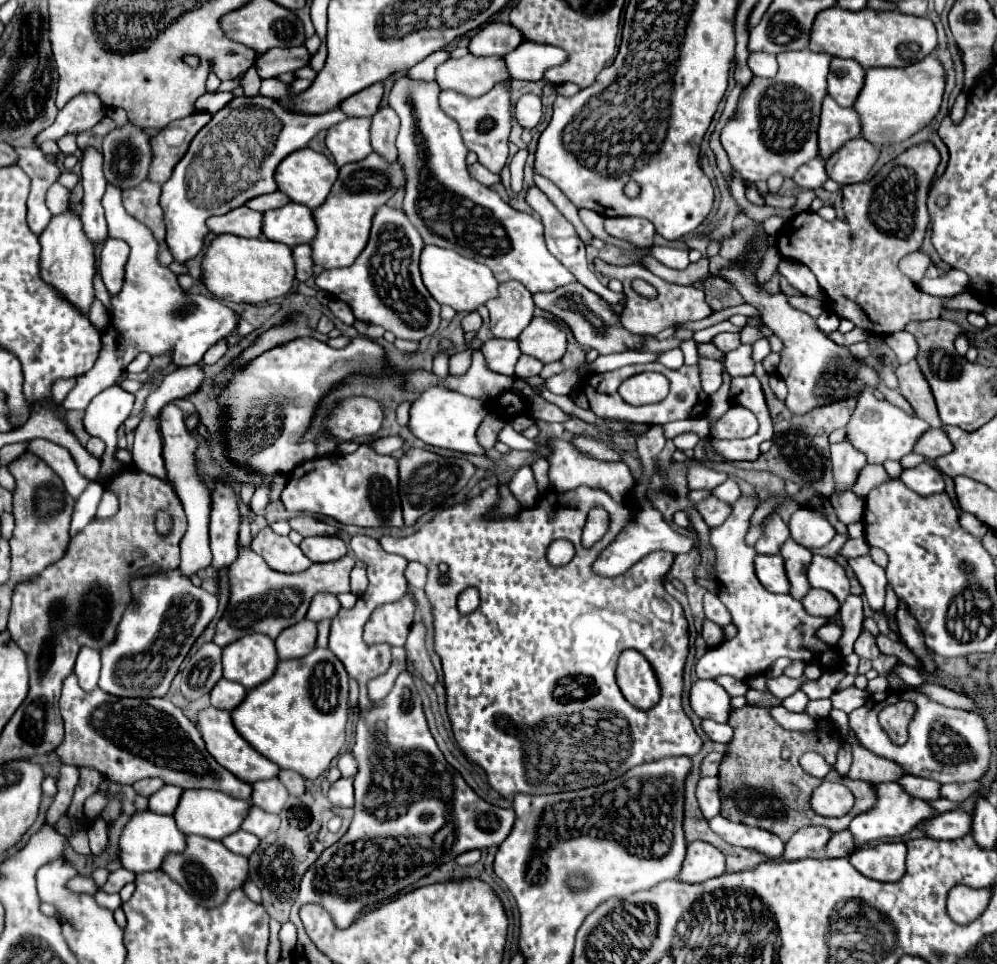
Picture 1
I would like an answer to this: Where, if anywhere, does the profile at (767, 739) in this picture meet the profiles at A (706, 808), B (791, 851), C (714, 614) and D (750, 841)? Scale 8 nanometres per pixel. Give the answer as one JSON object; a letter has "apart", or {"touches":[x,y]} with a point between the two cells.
{"A":{"touches":[718,794]},"B":{"touches":[811,824]},"C":"apart","D":{"touches":[753,826]}}

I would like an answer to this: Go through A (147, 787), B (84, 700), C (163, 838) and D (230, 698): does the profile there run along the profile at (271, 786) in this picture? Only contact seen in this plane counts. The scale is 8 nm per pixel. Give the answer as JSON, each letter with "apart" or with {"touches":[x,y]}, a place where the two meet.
{"A":"apart","B":{"touches":[252,793]},"C":"apart","D":"apart"}

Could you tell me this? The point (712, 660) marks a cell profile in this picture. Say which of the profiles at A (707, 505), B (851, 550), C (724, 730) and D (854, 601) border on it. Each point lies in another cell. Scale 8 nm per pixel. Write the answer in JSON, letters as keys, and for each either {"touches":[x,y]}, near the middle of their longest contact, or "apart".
{"A":{"touches":[725,520]},"B":"apart","C":"apart","D":{"touches":[838,652]}}

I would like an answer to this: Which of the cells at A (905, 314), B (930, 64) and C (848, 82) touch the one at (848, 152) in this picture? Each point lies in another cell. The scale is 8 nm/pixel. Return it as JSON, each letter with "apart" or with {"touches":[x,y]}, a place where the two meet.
{"A":{"touches":[854,184]},"B":{"touches":[869,142]},"C":"apart"}

